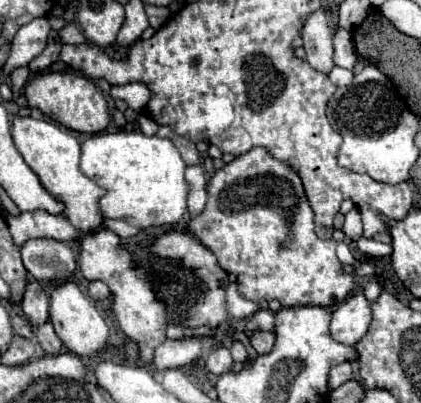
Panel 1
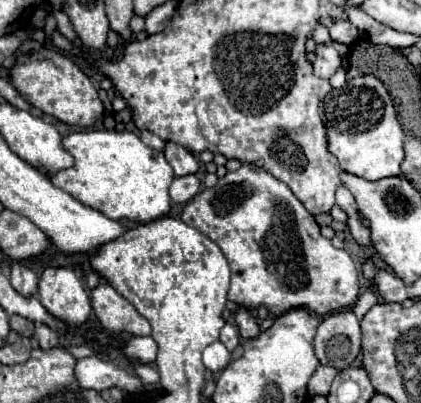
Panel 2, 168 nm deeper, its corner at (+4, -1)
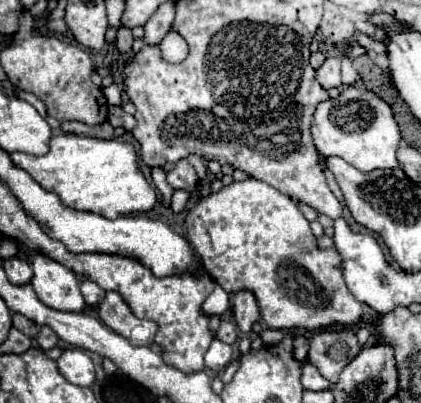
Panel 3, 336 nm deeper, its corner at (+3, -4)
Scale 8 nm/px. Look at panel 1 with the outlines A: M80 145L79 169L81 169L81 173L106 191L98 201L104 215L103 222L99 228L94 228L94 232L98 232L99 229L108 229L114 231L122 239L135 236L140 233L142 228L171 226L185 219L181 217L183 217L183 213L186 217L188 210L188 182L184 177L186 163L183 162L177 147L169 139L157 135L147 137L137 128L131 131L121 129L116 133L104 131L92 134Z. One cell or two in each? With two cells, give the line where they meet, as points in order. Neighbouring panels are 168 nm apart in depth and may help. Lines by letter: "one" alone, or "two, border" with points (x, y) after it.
A: two, border (104, 218), (125, 220), (140, 229)

